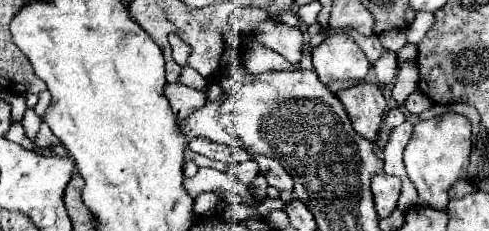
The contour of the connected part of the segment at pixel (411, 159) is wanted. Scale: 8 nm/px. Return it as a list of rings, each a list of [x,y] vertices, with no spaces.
[[[448,111],[438,119],[418,121],[414,133],[404,151],[404,167],[408,179],[418,189],[418,205],[428,205],[434,209],[446,209],[450,197],[450,187],[466,175],[466,165],[470,157],[470,123],[464,115]]]

